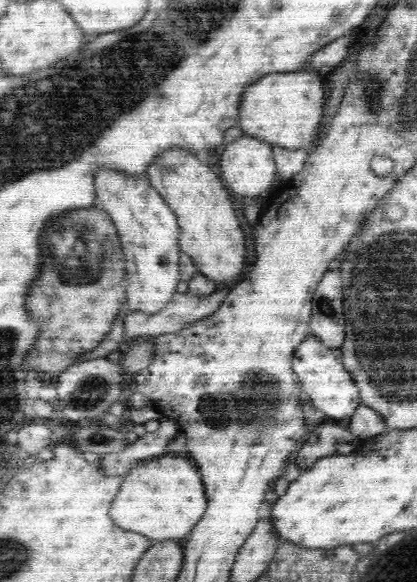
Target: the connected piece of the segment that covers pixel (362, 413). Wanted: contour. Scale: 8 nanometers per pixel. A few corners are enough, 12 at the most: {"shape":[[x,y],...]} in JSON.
{"shape":[[359,405],[345,424],[369,440],[389,430],[383,417]]}

